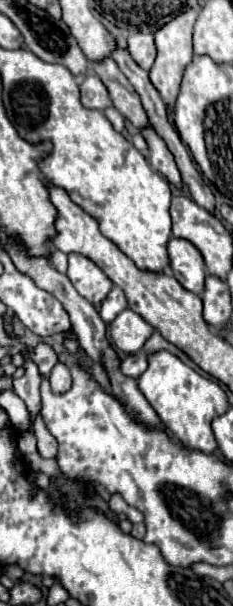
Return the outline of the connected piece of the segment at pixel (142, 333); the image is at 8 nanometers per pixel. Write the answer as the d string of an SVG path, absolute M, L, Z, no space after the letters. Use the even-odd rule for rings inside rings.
M124 309L108 325L108 333L110 333L110 339L112 339L114 347L124 351L124 353L128 353L128 355L132 355L138 349L142 349L142 345L152 335L152 331L154 331L154 327L150 323L146 323L132 309Z

